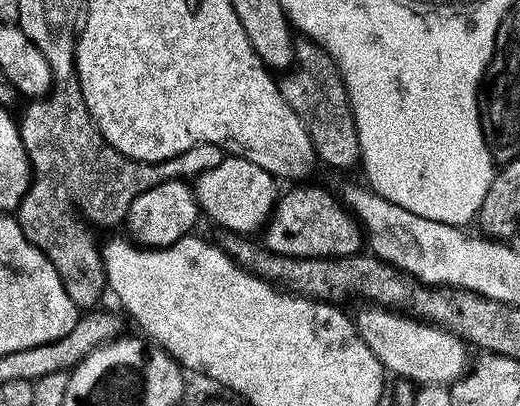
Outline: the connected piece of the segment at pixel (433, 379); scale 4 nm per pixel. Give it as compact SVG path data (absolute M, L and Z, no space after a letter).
M364 305L361 308L361 311L354 315L355 327L362 341L381 362L385 372L392 374L393 371L393 376L411 379L416 385L425 383L451 385L469 370L469 348L457 335L450 334L434 323L417 319L396 309L375 305Z

